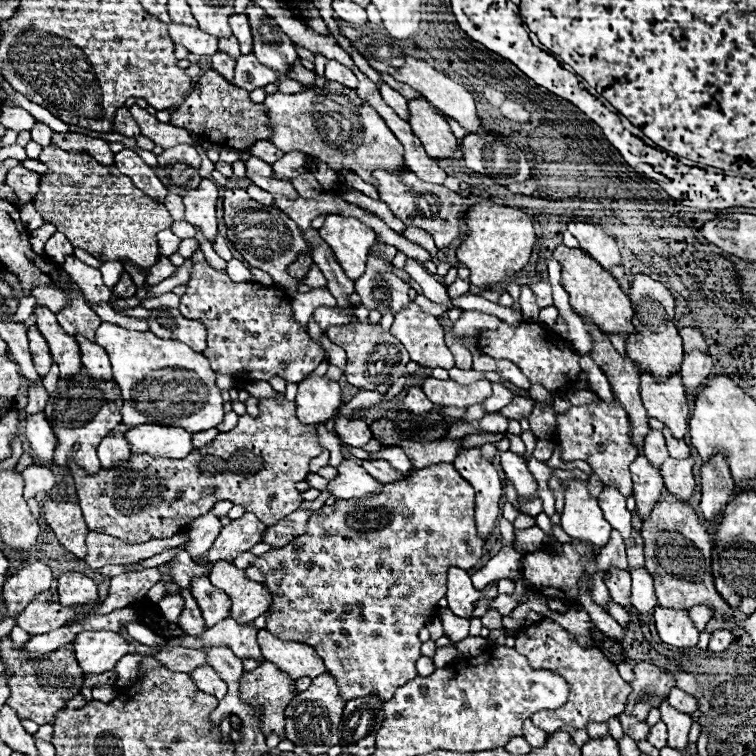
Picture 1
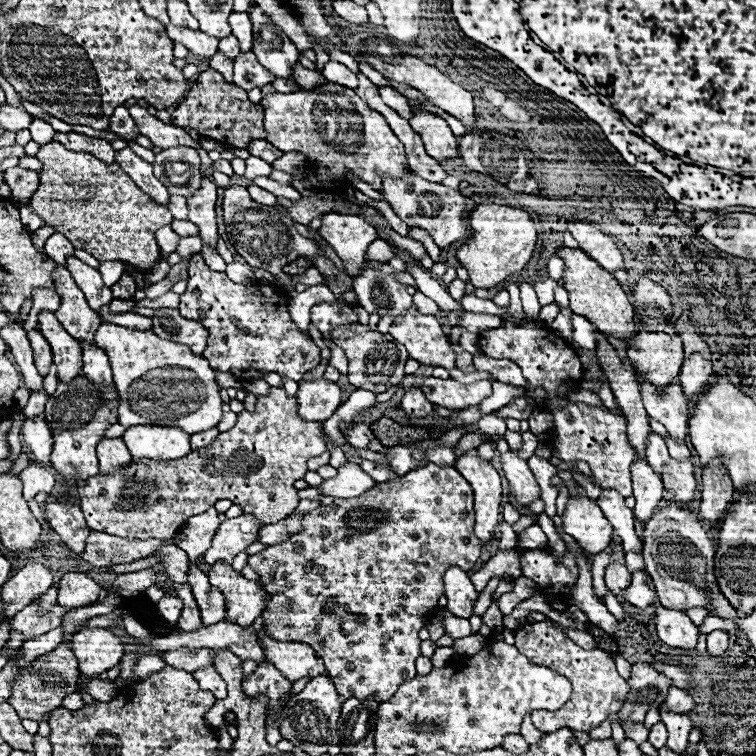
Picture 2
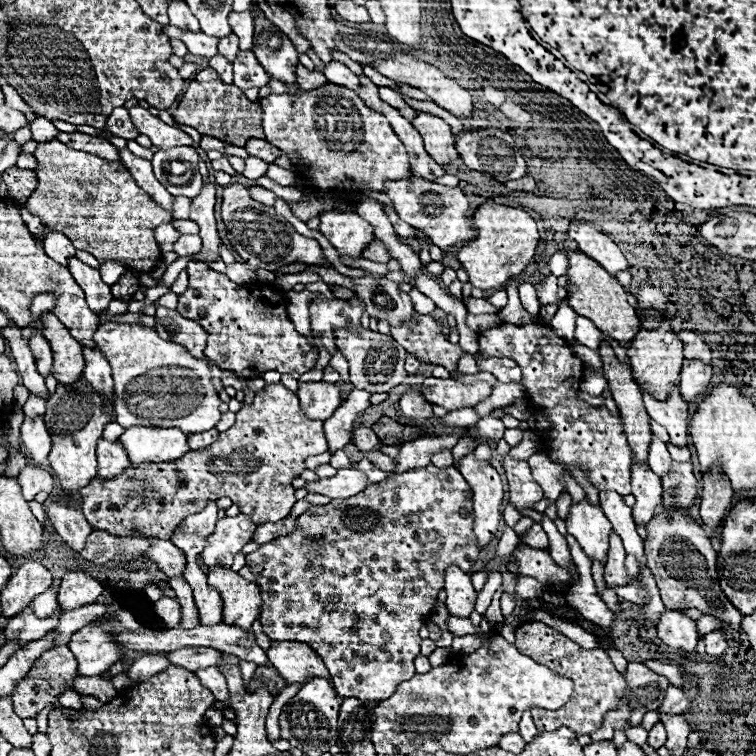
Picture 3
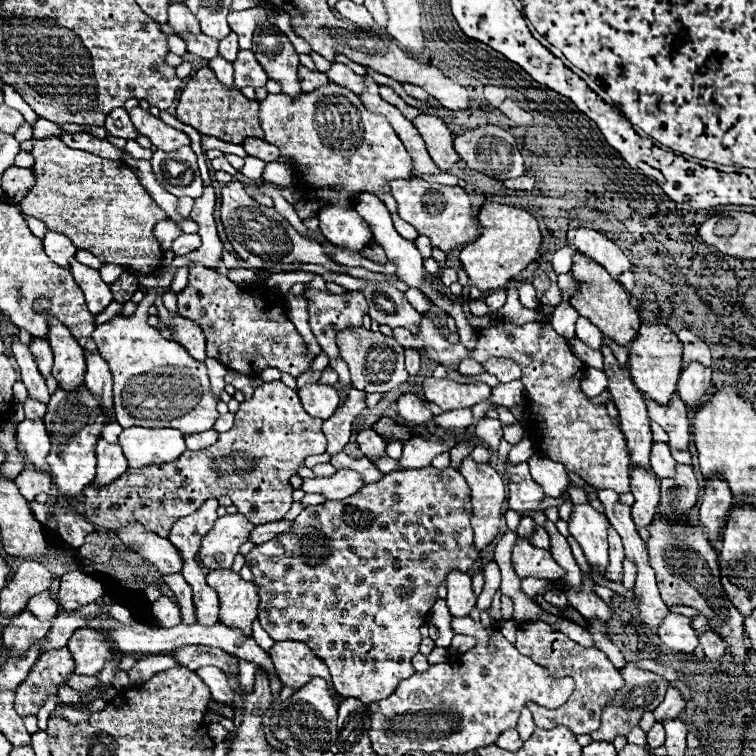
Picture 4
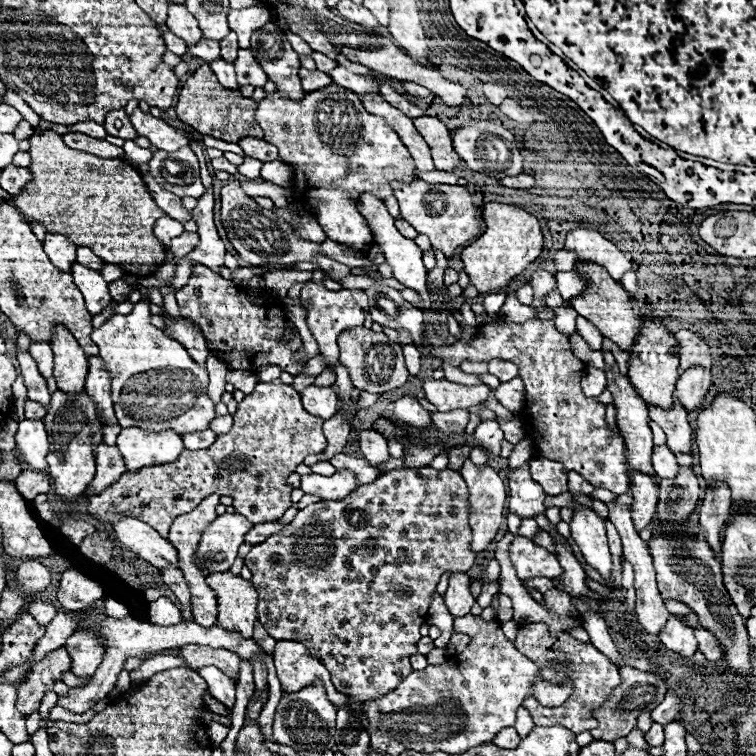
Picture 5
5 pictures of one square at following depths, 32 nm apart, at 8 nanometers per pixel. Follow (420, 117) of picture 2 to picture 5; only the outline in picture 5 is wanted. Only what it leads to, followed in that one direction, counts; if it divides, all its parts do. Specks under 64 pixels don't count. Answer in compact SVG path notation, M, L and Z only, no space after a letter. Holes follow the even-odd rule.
M434 116L416 118L414 124L416 124L418 132L424 136L424 140L428 142L428 146L432 150L436 170L452 172L460 164L460 156L456 156L456 152L452 148L450 130Z

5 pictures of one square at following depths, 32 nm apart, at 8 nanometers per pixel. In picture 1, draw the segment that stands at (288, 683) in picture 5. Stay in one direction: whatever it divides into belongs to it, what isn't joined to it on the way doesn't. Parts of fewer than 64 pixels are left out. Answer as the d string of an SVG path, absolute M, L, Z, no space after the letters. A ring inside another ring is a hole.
M258 630L258 644L266 662L276 664L292 680L308 676L316 678L326 672L324 662L316 652L302 642L280 642L268 630Z

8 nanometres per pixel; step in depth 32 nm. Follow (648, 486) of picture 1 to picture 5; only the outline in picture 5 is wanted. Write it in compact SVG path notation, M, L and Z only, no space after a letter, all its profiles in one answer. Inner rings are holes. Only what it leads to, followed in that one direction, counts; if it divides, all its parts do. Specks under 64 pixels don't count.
M632 472L630 492L634 496L632 520L634 520L636 532L640 532L640 530L644 530L654 520L658 484L650 476L644 476L642 472Z

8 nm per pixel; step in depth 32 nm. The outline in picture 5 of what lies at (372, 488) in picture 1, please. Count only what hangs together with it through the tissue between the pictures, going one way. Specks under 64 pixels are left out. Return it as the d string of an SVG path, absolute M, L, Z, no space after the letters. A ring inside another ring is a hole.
M340 470L332 476L308 474L308 476L302 476L302 480L300 480L300 488L306 494L320 496L322 500L340 500L340 498L348 496L348 492L352 492L352 488L356 488L356 486L358 486L356 478L348 470Z

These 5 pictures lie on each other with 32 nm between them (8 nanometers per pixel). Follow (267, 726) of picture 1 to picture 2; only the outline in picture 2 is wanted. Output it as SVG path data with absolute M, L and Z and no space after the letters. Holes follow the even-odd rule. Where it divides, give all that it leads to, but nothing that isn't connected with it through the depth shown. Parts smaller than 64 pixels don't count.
M260 664L248 678L242 680L246 696L258 696L264 692L270 698L268 710L272 710L272 706L278 704L280 696L284 696L290 690L290 686L292 682L284 680L284 676L280 676L280 672L272 668L272 664Z

